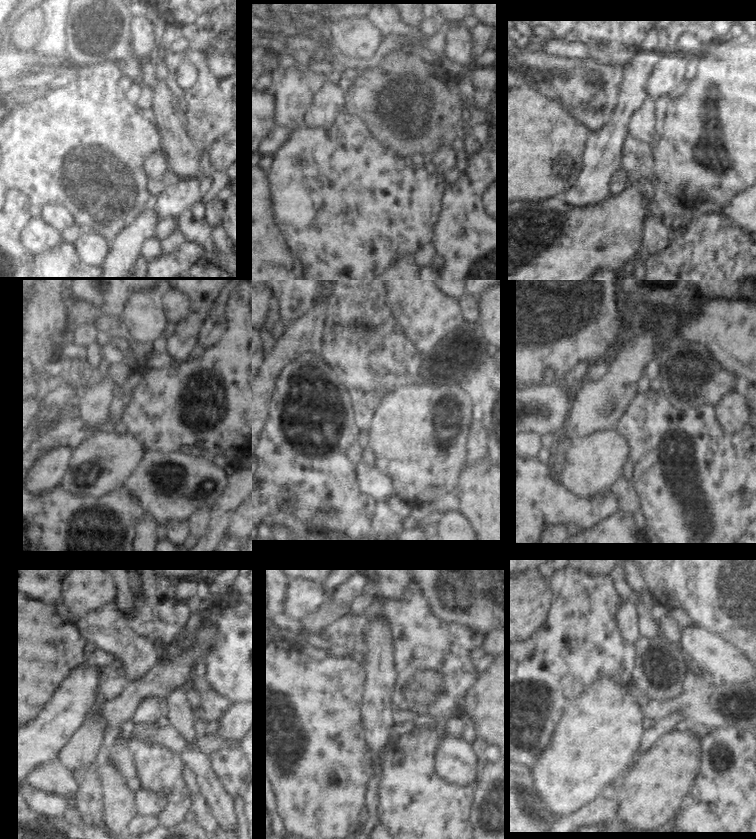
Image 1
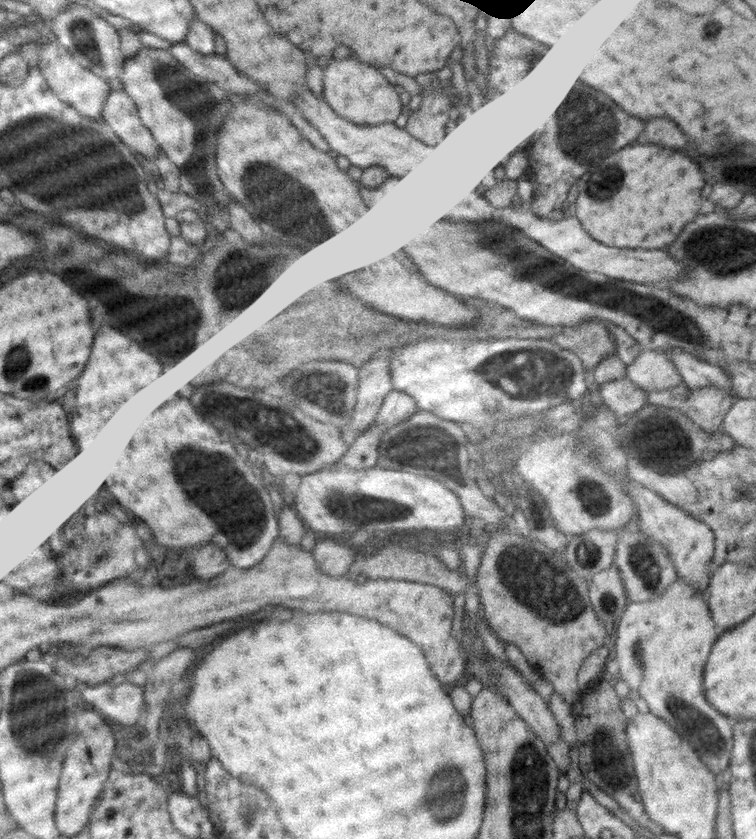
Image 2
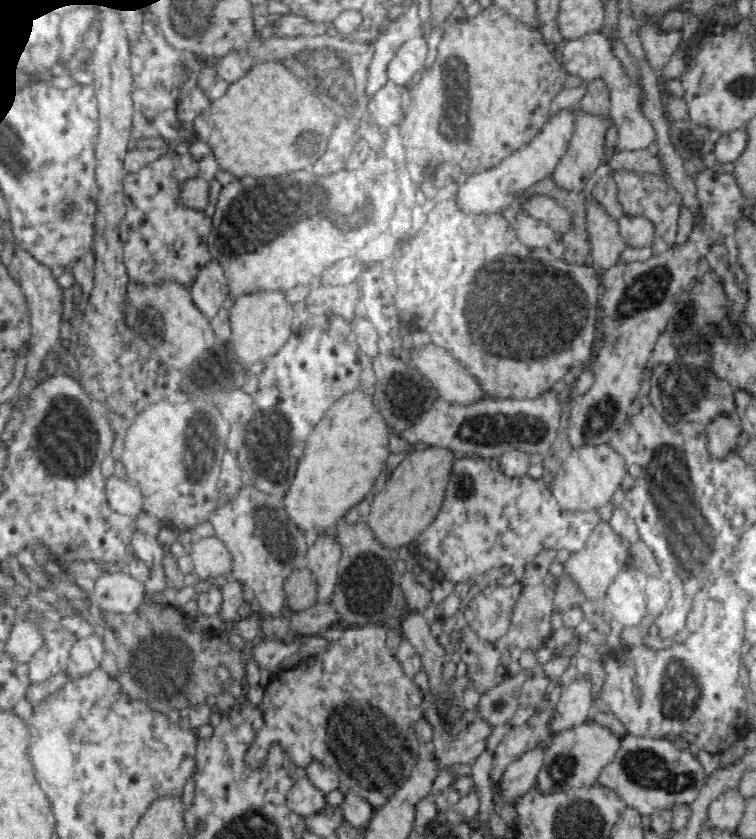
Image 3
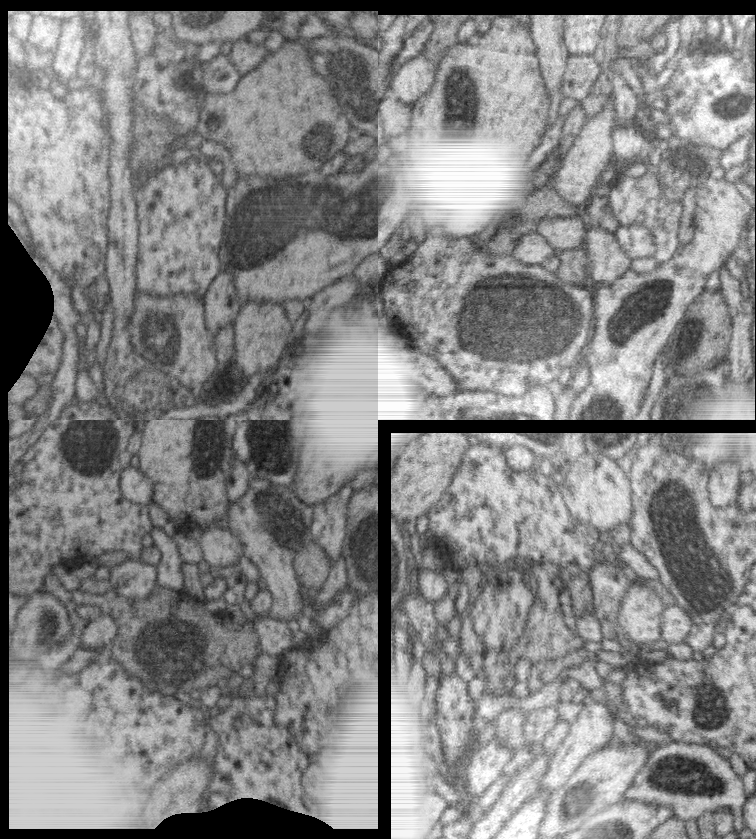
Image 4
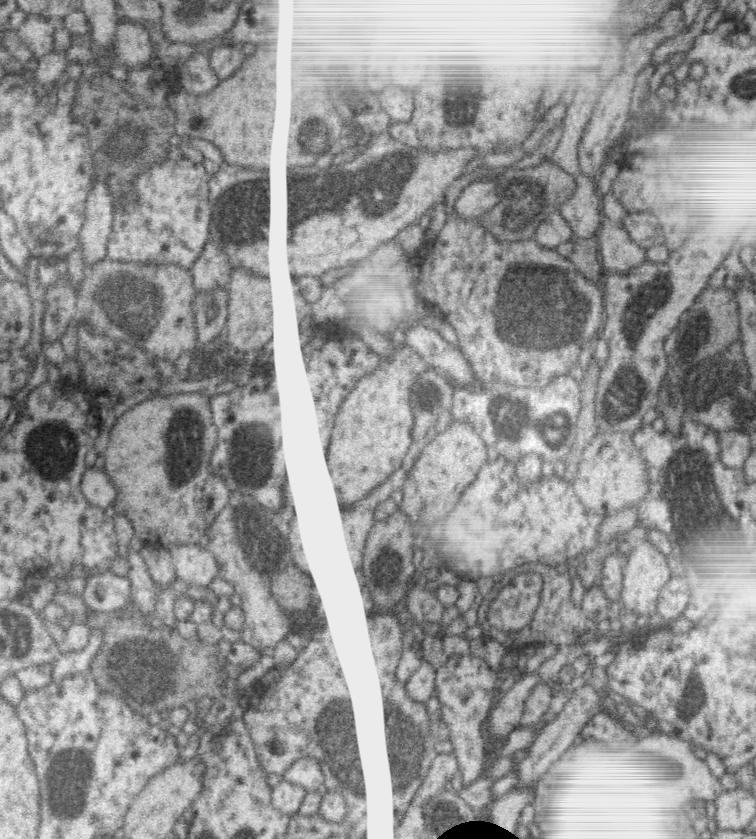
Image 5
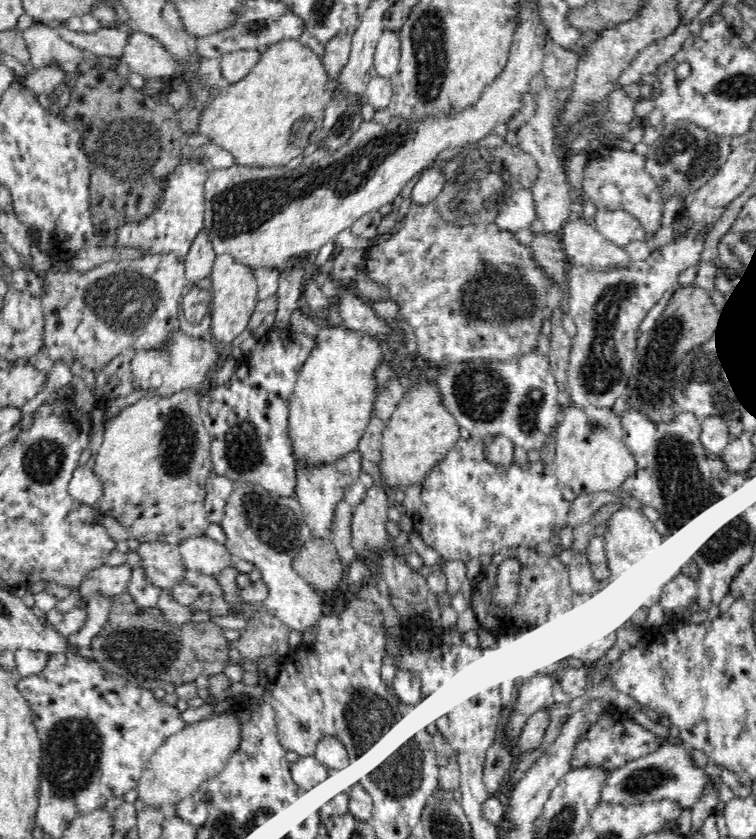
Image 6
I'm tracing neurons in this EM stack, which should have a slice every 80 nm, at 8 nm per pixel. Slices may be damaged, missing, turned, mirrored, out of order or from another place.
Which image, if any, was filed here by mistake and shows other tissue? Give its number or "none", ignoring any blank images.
2

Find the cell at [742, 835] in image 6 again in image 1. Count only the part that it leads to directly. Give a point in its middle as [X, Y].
[244, 523]

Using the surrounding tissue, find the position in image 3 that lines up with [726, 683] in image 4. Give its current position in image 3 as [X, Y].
[696, 668]

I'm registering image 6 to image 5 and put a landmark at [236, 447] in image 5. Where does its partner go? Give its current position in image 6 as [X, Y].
[227, 438]

